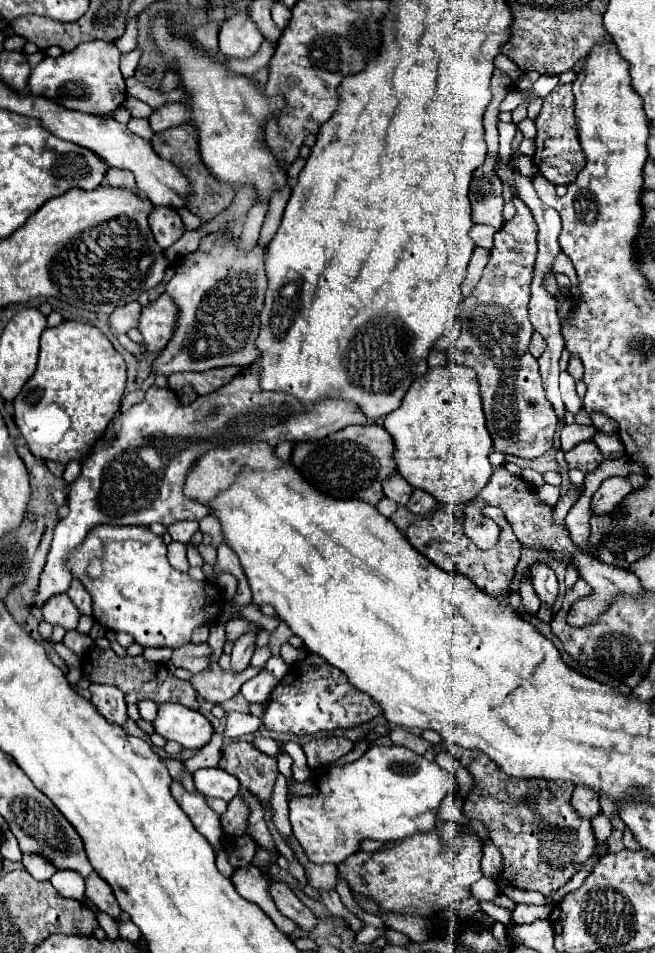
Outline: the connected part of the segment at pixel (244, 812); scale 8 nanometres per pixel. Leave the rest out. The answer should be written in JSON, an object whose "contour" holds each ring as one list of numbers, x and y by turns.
{"contour":[[237,795,237,799,229,801,229,809,221,815,223,831,227,835,243,835,247,829,247,815,249,815,247,803,241,799,241,795]]}

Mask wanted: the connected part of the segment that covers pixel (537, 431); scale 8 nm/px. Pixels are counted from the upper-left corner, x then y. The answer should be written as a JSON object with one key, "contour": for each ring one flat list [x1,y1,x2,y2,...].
{"contour":[[513,195,517,213,495,233,491,259,473,293,461,303,461,335,449,351,451,363,469,365,479,375,483,411,493,447,523,459,535,459,553,447,557,415,545,399,537,359,529,353,531,279,537,257,537,223]]}

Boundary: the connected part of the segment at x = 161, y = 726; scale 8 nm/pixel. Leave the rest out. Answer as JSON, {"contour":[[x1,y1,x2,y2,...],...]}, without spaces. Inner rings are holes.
{"contour":[[175,703,159,705,155,719,155,731,169,741,177,741,185,749,201,749,215,733,213,725,193,709]]}

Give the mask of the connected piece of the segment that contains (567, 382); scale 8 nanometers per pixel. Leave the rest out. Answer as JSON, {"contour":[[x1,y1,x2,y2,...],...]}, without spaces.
{"contour":[[561,371,561,397,563,397,565,407,573,415,583,407,583,401,581,401,581,397,575,391,575,381,573,381,573,377,567,371]]}

